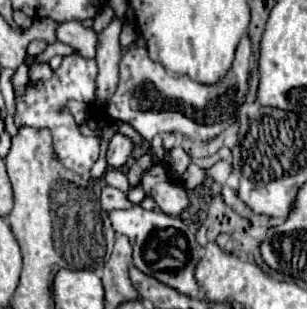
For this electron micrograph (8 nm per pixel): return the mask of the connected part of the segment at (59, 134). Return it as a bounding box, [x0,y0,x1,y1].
[16,55,98,175]

